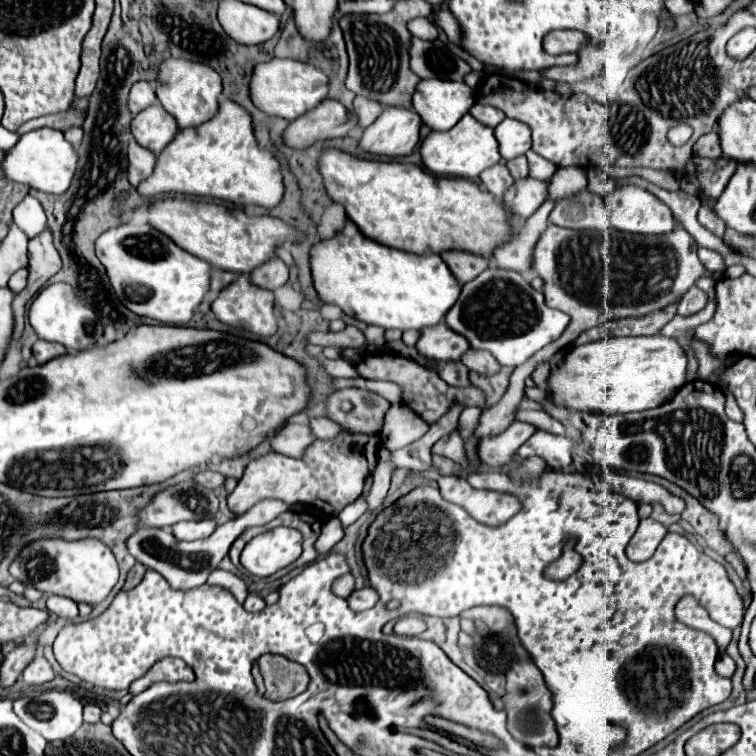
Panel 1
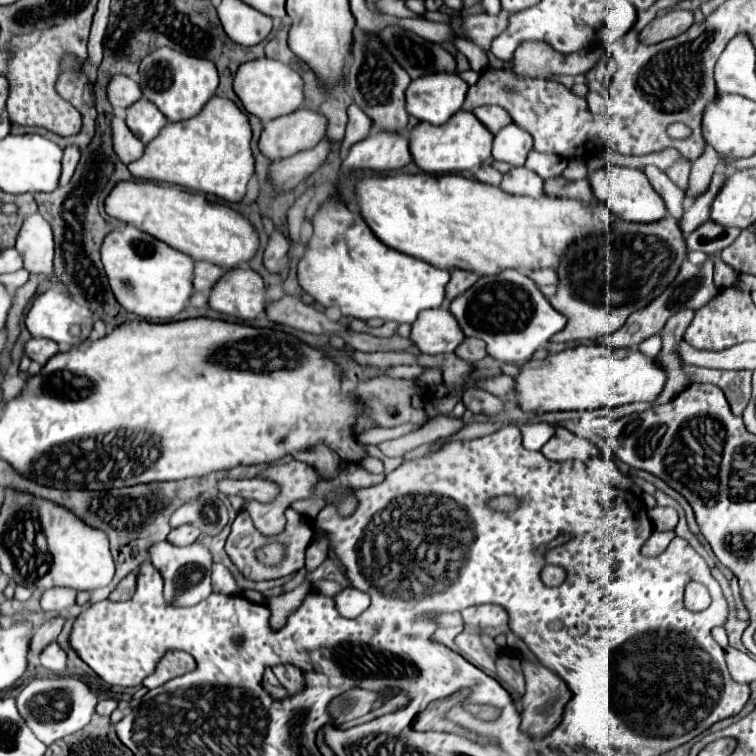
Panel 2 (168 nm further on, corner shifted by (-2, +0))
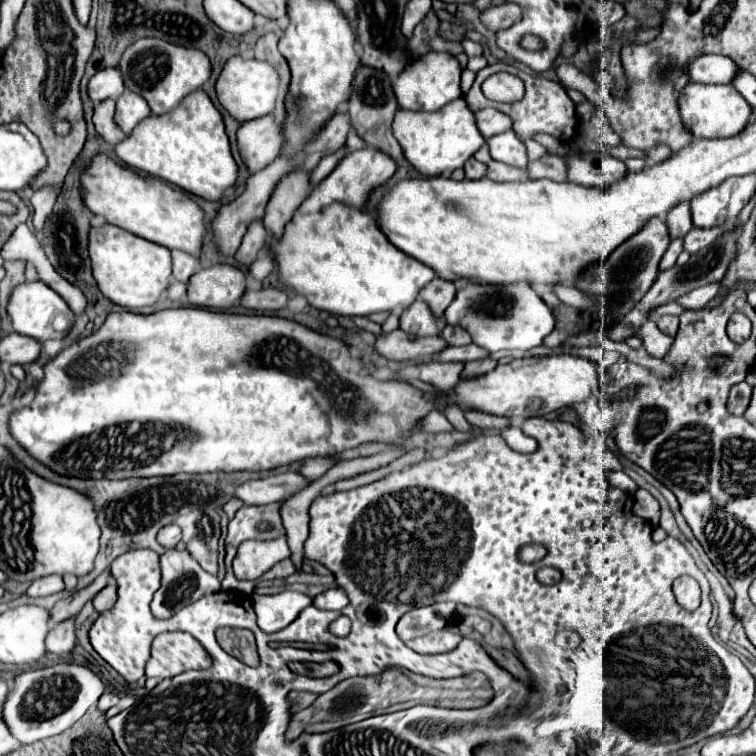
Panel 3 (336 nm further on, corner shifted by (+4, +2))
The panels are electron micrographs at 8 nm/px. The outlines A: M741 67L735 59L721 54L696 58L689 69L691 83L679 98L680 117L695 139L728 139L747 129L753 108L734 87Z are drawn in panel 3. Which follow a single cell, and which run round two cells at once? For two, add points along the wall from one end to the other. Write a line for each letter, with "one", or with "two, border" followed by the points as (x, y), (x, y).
A: two, border (691, 82), (712, 84), (732, 85)

